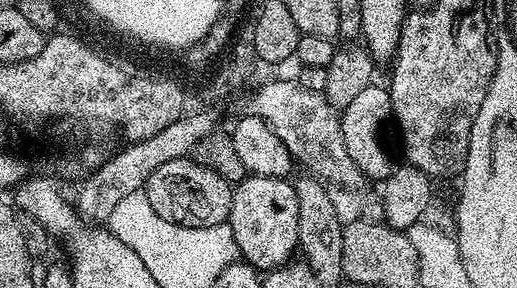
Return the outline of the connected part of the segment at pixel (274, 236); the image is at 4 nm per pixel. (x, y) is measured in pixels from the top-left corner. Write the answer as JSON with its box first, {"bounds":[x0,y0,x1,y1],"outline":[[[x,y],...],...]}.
{"bounds":[228,175,300,270],"outline":[[[247,175],[245,180],[242,180],[233,185],[234,193],[232,194],[232,210],[230,211],[230,219],[228,221],[232,234],[236,238],[236,246],[238,247],[238,255],[245,263],[250,264],[253,268],[259,270],[269,270],[272,268],[281,268],[283,264],[291,259],[290,256],[299,251],[298,247],[298,219],[300,218],[300,206],[296,198],[296,190],[293,183],[289,179],[280,176],[251,176]]]}

